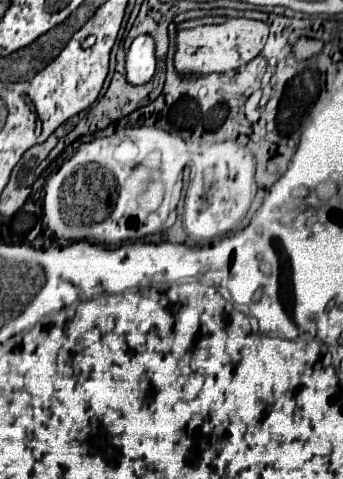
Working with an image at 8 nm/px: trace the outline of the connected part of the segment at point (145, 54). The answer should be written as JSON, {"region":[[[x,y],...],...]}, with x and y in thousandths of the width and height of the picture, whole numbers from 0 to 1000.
{"region":[[[437,69],[385,86],[367,111],[367,161],[391,177],[426,173],[455,144],[455,86]]]}

